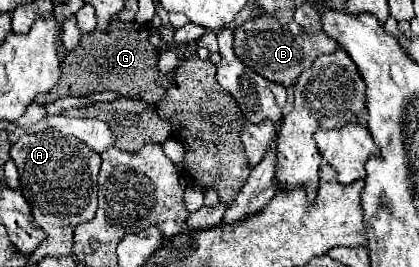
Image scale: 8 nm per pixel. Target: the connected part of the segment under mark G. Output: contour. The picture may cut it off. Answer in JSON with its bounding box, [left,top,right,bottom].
[37,18,169,105]

